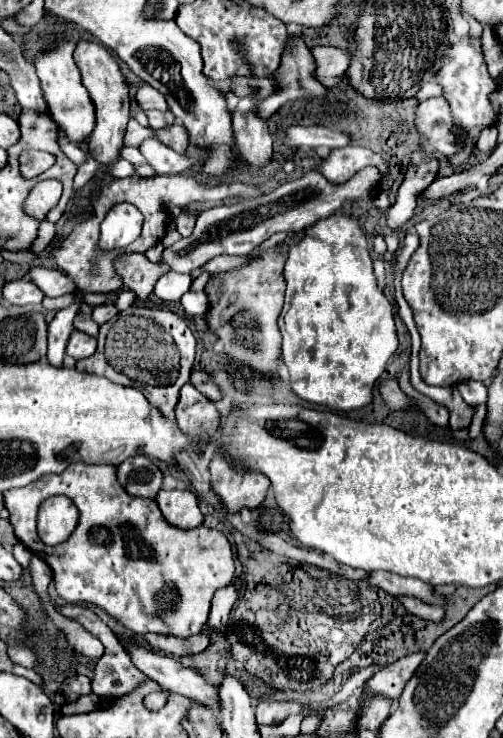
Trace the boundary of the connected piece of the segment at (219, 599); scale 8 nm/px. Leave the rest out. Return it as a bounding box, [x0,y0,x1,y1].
[210,586,236,634]

